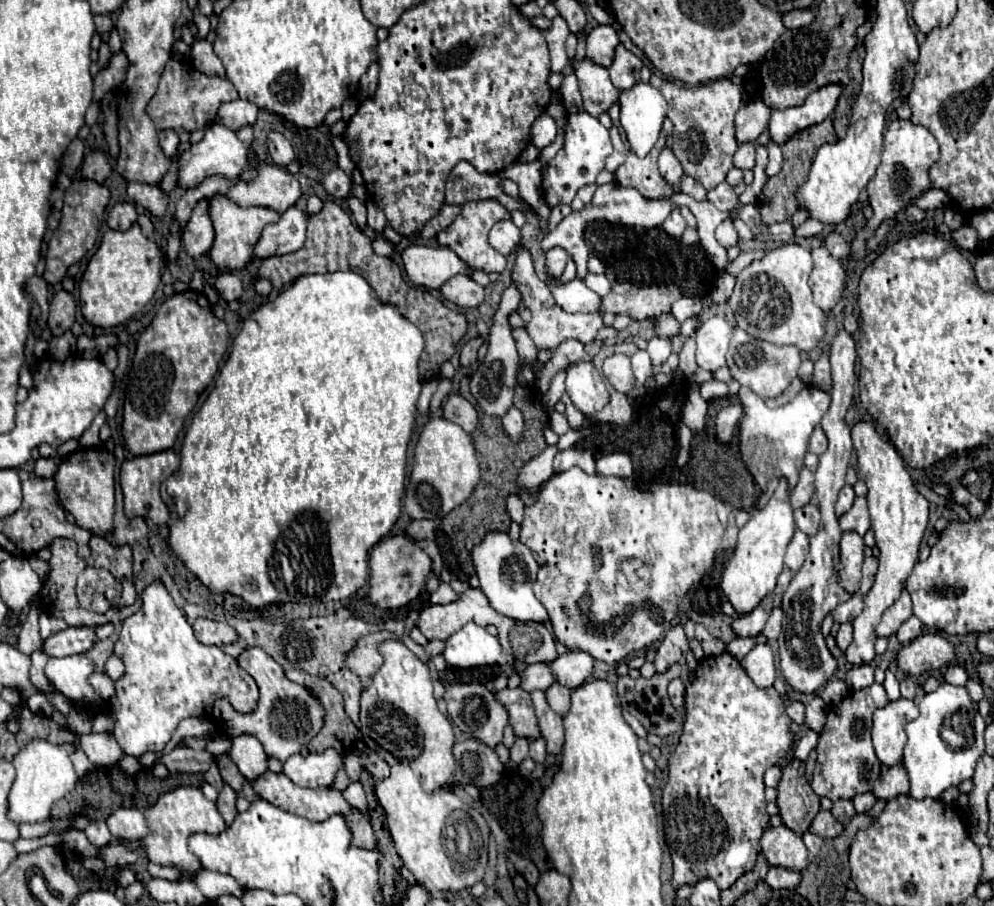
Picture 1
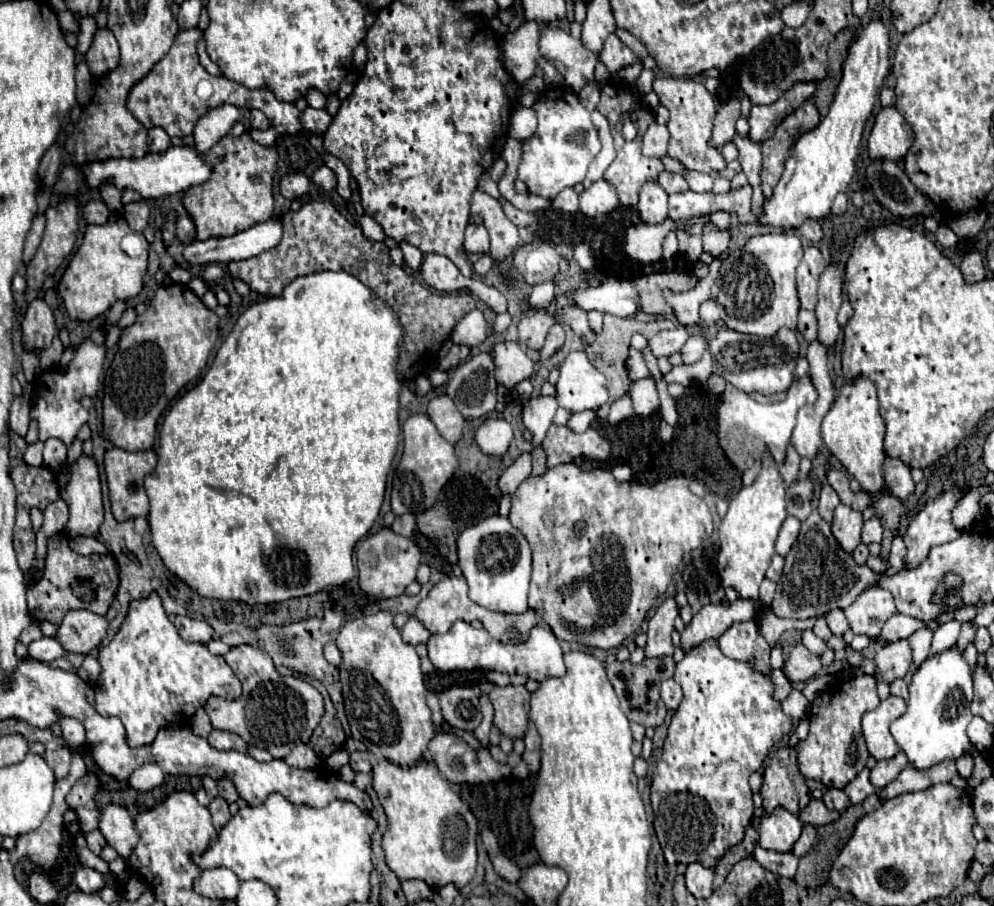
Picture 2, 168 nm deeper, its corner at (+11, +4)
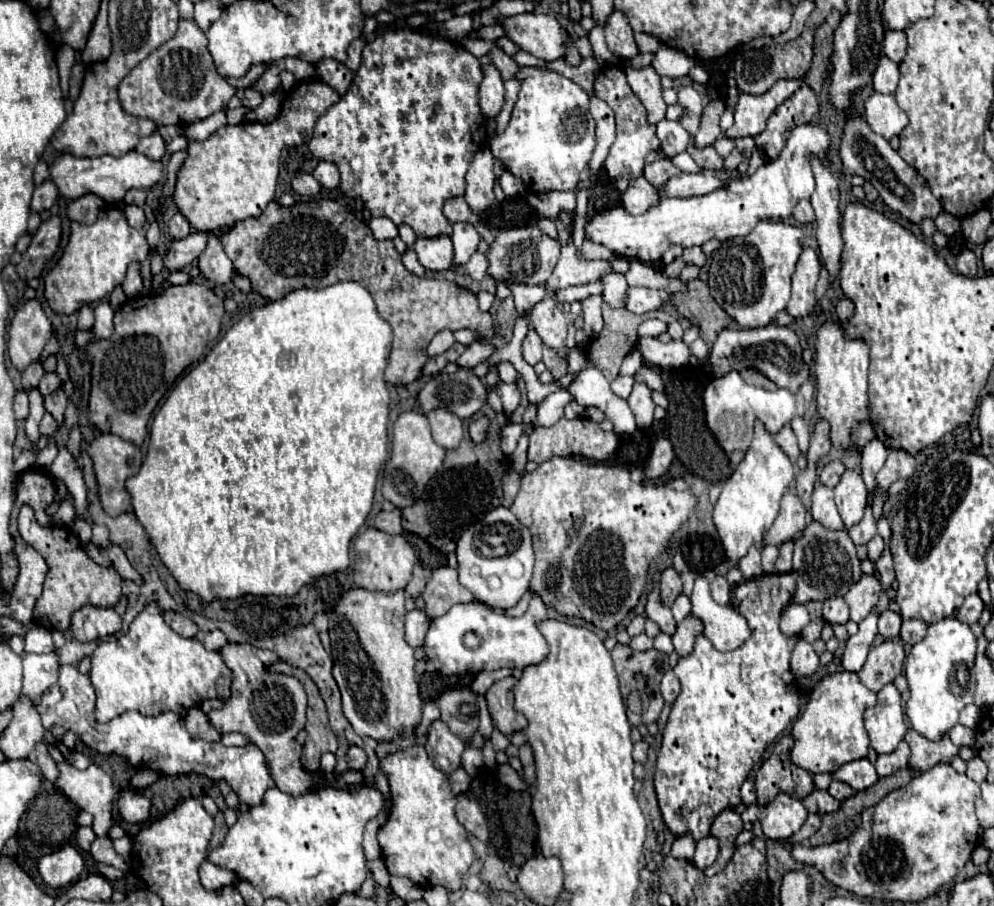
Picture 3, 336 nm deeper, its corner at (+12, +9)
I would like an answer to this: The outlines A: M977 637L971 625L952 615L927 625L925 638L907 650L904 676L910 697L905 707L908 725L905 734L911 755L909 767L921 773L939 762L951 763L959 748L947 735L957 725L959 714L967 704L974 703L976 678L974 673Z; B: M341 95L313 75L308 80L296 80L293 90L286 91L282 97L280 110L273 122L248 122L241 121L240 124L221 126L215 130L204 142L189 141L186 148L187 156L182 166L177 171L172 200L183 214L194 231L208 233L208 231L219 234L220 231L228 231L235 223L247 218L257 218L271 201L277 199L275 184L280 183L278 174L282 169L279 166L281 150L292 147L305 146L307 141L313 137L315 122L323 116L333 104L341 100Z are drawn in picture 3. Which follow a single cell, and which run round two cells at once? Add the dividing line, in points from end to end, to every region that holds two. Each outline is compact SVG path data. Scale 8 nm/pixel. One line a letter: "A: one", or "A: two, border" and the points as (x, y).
A: two, border (908, 727), (915, 729), (928, 739), (938, 739), (946, 734)
B: one

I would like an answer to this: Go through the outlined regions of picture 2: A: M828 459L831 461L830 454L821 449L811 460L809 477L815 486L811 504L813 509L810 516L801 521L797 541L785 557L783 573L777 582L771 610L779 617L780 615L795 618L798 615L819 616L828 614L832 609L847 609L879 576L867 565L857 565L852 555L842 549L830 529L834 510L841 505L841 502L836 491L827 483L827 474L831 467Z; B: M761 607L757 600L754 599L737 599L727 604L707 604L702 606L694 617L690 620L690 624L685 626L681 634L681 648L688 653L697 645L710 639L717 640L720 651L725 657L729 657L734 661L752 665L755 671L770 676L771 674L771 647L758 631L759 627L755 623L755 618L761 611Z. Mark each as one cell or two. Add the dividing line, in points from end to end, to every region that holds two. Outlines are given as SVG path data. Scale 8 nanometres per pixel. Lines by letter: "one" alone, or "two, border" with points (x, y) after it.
A: two, border (826, 481), (818, 494), (817, 510), (819, 516), (830, 524)
B: two, border (754, 620), (734, 622), (716, 639)

